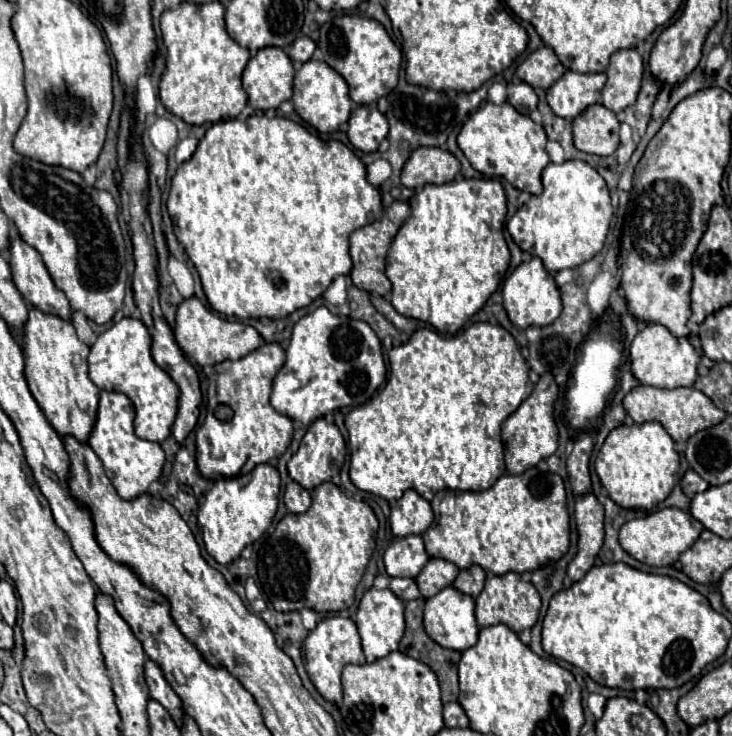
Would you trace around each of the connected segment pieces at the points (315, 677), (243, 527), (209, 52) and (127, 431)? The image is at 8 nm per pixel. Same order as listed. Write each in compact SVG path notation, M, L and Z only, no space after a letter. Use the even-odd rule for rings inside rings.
M326 617L326 619L322 619L316 625L316 629L312 629L308 633L308 637L304 641L304 659L306 659L308 677L312 679L318 693L326 701L332 701L332 703L338 705L342 701L342 683L340 683L342 669L348 663L358 663L358 665L366 663L356 623L352 619L346 619L346 617Z
M262 463L254 467L246 475L216 479L212 487L204 495L204 503L198 511L198 523L204 535L206 551L222 565L240 557L242 549L270 527L272 517L278 509L278 493L280 493L280 473L274 465Z
M182 1L176 9L166 9L162 13L160 29L162 29L162 41L168 47L166 71L160 81L160 101L164 103L164 107L190 125L204 125L204 123L216 123L222 119L238 117L238 113L248 103L248 95L242 89L242 71L250 59L250 51L240 47L226 33L224 5L220 1L202 3L202 5Z
M100 391L98 419L90 433L90 447L100 457L108 479L122 499L136 499L138 495L146 493L148 485L160 479L166 461L160 443L144 441L134 433L134 415L134 405L124 393Z

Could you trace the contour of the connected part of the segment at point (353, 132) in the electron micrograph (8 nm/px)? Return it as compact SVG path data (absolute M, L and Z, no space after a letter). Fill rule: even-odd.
M358 105L348 121L348 139L350 143L366 153L378 151L378 145L388 135L386 117L372 105Z

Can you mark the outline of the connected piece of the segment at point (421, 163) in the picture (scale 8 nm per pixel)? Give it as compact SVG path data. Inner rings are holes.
M418 147L406 161L400 181L404 187L416 189L428 183L448 183L460 173L460 161L440 147Z

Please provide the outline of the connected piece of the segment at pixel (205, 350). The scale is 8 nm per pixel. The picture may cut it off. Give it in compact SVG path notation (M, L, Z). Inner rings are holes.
M198 297L184 299L178 305L174 337L176 337L178 347L188 355L188 359L192 363L198 363L200 367L216 365L216 363L220 363L224 359L240 359L244 355L248 355L250 351L254 351L262 343L260 333L252 325L222 319L222 315L208 309Z

